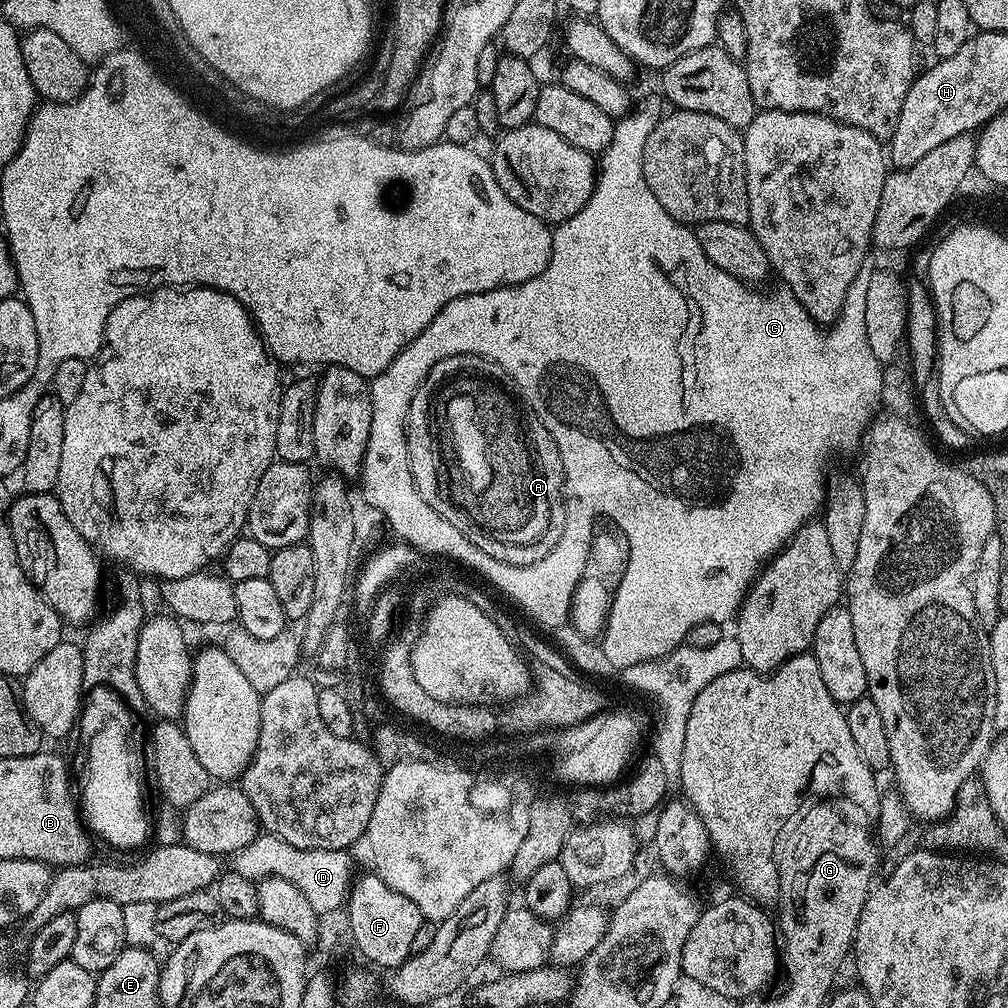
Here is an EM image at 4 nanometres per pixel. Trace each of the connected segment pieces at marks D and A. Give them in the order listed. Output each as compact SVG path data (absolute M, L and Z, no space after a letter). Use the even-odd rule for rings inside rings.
M261 834L242 850L234 853L230 860L231 871L242 874L242 878L253 882L265 880L267 876L286 878L286 882L294 882L302 894L314 906L320 917L327 917L327 912L336 912L345 907L350 891L352 877L352 860L345 850L302 850L298 846L290 846L277 836Z
M451 356L433 366L428 375L428 380L433 384L432 389L428 392L428 417L424 420L424 428L416 429L415 426L412 426L406 432L408 453L410 454L410 470L422 498L426 498L428 505L442 519L450 522L450 526L454 526L454 530L458 530L474 546L478 546L478 550L490 554L490 558L501 560L503 564L510 564L513 568L530 566L534 562L546 558L546 554L550 554L552 547L560 541L560 535L564 529L564 467L554 438L548 433L546 426L542 426L542 422L536 419L522 403L512 379L506 374L506 370L502 370L502 366L498 366L486 358L481 356ZM500 518L506 520L506 524L508 524L506 528L502 528L502 532L506 532L502 536L500 536Z

